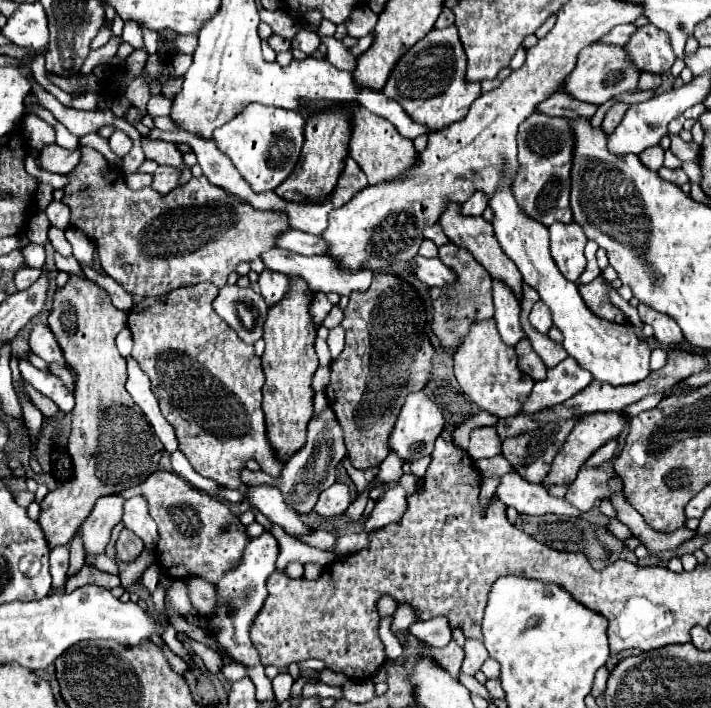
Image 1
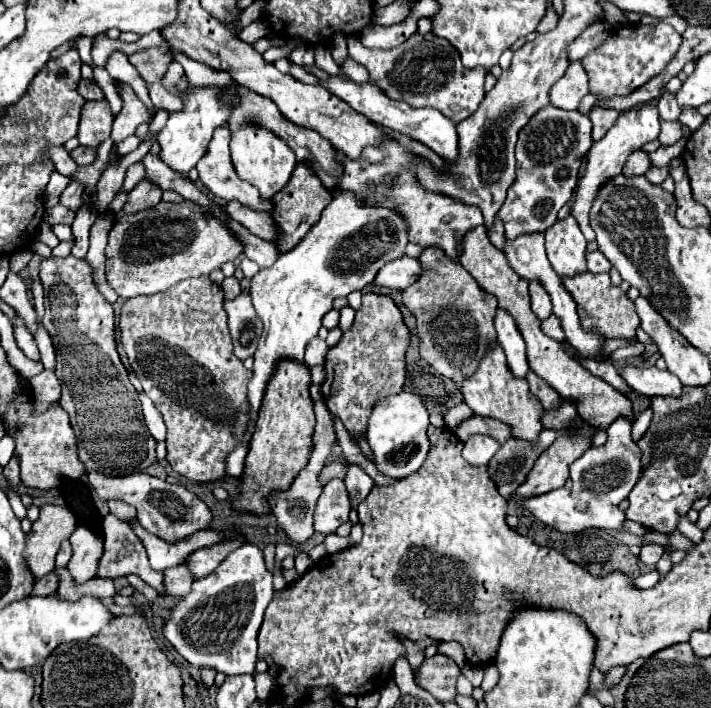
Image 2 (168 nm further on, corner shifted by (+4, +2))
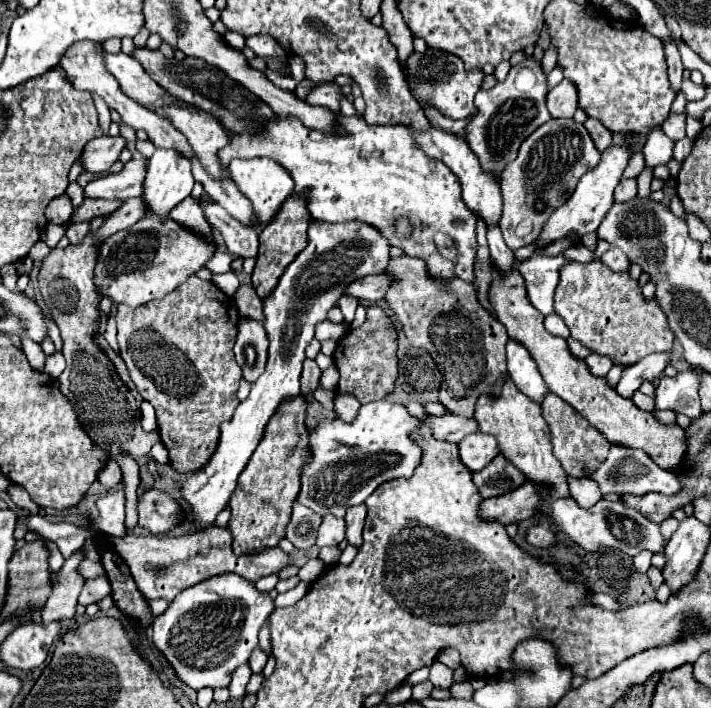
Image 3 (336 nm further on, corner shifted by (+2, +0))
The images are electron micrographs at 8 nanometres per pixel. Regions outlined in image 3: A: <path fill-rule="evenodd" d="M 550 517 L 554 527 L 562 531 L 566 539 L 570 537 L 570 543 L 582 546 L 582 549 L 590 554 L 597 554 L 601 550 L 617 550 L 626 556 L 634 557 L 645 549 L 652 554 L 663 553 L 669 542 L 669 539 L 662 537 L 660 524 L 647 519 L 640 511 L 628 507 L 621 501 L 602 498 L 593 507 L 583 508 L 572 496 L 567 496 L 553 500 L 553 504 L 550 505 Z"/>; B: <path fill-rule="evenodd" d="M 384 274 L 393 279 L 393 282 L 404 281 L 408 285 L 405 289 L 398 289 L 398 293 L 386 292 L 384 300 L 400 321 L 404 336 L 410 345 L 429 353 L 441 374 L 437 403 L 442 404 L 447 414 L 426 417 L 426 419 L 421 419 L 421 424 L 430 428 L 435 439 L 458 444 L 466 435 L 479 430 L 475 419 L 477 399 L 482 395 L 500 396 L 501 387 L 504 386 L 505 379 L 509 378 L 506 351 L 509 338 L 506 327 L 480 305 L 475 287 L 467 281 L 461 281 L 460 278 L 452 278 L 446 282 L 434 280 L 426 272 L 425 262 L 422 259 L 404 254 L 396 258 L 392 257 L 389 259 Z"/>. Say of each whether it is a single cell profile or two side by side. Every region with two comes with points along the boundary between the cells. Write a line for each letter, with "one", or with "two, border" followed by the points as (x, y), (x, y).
A: one
B: two, border (447, 414), (451, 413), (474, 418)

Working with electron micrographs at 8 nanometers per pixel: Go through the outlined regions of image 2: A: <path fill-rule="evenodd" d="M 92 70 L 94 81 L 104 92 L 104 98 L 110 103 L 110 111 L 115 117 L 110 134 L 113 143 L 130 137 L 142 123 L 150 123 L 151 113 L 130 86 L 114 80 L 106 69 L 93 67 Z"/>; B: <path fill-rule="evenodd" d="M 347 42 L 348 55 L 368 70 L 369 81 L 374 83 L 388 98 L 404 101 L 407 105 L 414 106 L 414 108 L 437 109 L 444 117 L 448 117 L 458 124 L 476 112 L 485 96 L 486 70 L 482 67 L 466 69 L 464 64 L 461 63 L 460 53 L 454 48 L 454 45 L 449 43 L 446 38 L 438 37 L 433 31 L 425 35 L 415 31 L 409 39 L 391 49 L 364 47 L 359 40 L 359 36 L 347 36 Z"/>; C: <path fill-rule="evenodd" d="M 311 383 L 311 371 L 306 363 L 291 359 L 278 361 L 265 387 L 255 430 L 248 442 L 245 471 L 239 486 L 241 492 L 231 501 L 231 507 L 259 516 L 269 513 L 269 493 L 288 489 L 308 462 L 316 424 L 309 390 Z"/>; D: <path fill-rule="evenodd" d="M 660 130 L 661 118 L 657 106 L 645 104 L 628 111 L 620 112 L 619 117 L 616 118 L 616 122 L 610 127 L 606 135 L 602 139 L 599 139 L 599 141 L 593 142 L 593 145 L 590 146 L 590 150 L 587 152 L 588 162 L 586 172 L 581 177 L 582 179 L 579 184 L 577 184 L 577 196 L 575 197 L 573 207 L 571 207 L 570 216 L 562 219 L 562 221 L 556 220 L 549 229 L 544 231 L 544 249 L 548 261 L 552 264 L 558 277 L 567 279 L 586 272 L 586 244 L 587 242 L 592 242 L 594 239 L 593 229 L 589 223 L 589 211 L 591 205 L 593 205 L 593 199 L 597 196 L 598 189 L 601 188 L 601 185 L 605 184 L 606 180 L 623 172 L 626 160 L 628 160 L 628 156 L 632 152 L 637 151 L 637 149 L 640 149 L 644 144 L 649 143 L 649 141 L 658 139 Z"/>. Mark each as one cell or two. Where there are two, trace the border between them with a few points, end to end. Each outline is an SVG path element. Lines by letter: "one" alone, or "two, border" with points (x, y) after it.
A: two, border (119, 83), (118, 94), (123, 102), (116, 118)
B: one
C: one
D: two, border (570, 216), (572, 215), (579, 224), (586, 242)

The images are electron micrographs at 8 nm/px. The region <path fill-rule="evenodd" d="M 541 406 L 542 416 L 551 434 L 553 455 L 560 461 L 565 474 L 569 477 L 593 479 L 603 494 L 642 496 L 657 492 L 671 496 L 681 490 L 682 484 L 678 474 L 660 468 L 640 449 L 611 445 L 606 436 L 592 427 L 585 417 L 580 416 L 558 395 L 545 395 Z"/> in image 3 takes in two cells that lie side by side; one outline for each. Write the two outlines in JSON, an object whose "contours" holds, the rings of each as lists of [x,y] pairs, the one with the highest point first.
{"contours":[[[[545,395],[542,404],[542,416],[549,427],[553,445],[553,455],[560,461],[565,474],[573,478],[587,478],[608,457],[611,444],[598,429],[588,423],[585,417],[580,416],[574,408],[555,395]]],[[[611,445],[608,457],[594,470],[588,478],[597,483],[601,493],[630,494],[642,496],[648,493],[662,493],[663,495],[676,495],[682,488],[678,474],[660,468],[652,459],[640,449],[630,449],[621,445]]]]}

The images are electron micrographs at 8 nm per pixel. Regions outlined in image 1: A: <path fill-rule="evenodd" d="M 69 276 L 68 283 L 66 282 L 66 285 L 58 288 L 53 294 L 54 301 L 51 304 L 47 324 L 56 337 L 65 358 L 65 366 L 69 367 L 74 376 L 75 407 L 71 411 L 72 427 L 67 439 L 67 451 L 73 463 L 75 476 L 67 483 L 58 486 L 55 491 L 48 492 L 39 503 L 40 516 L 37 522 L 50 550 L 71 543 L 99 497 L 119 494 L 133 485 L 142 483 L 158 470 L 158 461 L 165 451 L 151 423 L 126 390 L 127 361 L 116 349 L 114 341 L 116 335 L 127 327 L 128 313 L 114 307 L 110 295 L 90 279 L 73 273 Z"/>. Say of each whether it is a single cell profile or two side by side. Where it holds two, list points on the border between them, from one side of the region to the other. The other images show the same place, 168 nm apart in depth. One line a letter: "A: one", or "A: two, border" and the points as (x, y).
A: one

